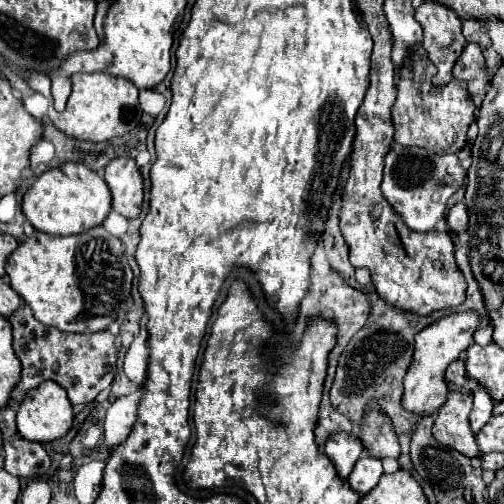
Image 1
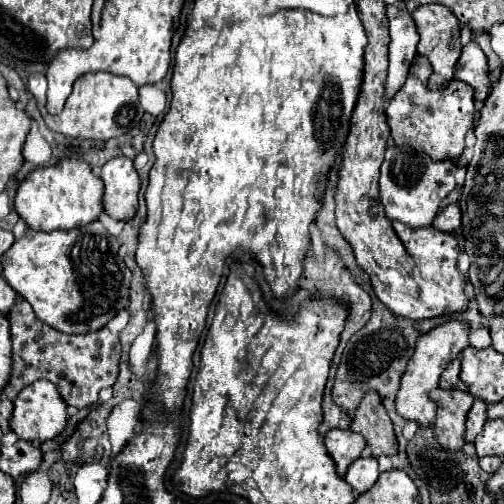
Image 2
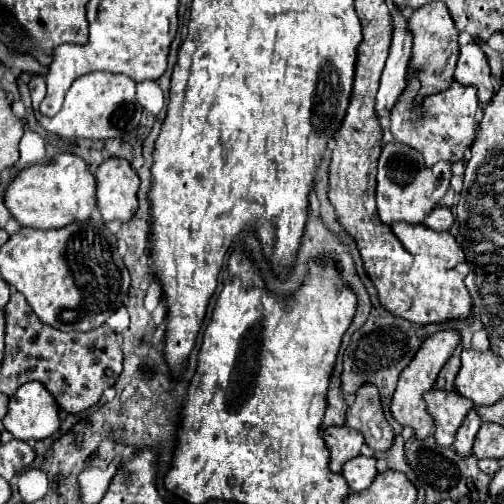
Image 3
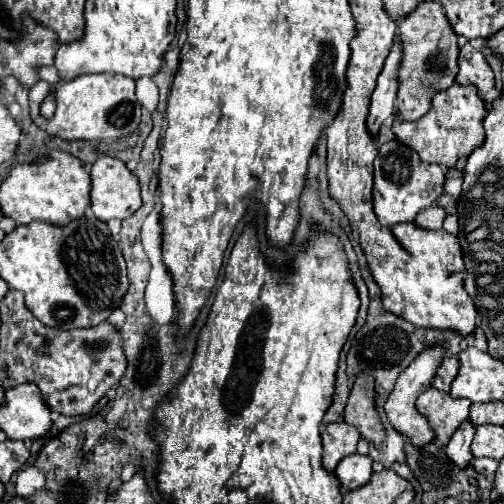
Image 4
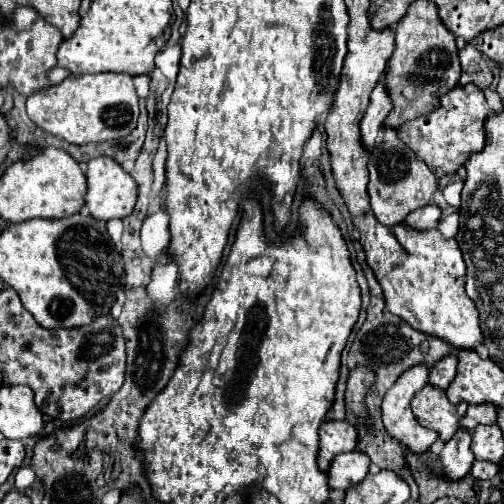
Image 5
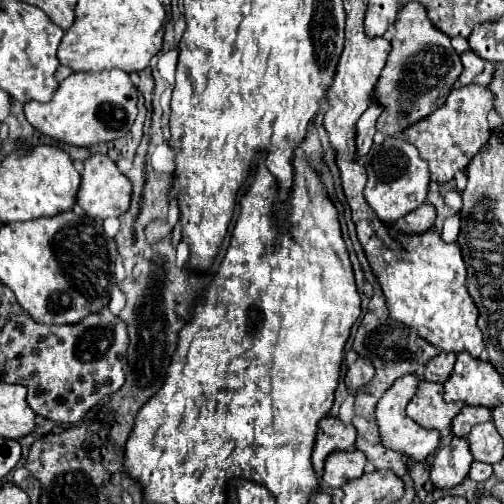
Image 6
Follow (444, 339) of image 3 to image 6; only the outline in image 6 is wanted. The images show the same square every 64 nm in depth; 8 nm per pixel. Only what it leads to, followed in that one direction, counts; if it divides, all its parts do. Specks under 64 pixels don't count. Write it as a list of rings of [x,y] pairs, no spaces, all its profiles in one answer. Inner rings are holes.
[[[404,376],[400,380],[396,380],[392,384],[392,388],[388,388],[388,392],[380,398],[378,406],[376,406],[376,424],[380,430],[380,440],[382,446],[400,452],[416,462],[424,462],[440,444],[440,432],[436,430],[426,430],[422,426],[418,426],[412,418],[408,418],[406,414],[406,406],[412,400],[414,392],[416,392],[416,384],[418,384],[418,376]]]

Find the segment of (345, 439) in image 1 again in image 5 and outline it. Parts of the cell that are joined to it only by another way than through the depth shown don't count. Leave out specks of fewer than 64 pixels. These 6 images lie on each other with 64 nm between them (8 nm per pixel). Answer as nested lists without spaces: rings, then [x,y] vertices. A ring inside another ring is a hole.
[[[326,420],[320,424],[320,446],[318,446],[318,468],[326,472],[330,460],[336,454],[352,452],[358,442],[358,432],[346,420]]]

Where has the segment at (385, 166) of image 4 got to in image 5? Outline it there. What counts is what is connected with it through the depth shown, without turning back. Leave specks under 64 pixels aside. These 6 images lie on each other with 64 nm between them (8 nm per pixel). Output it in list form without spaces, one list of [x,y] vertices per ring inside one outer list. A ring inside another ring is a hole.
[[[392,138],[382,144],[378,144],[368,158],[368,170],[370,170],[370,184],[368,184],[368,196],[372,210],[378,218],[380,224],[392,228],[404,218],[426,204],[430,204],[432,194],[438,188],[438,178],[436,172],[432,172],[422,160],[416,158],[416,152],[408,148],[402,140]]]

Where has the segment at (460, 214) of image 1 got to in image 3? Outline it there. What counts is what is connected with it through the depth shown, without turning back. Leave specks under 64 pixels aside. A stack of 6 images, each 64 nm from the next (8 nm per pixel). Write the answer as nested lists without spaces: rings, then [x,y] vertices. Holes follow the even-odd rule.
[[[436,206],[422,222],[424,226],[432,228],[432,230],[450,230],[454,220],[452,220],[452,212],[450,208],[444,208],[444,206]]]

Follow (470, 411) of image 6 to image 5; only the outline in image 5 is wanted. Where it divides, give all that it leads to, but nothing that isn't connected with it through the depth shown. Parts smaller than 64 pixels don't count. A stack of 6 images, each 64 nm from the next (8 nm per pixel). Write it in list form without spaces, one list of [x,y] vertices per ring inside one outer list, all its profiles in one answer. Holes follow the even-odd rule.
[[[492,404],[468,406],[464,418],[460,418],[460,428],[472,432],[478,424],[496,424],[496,406]]]

